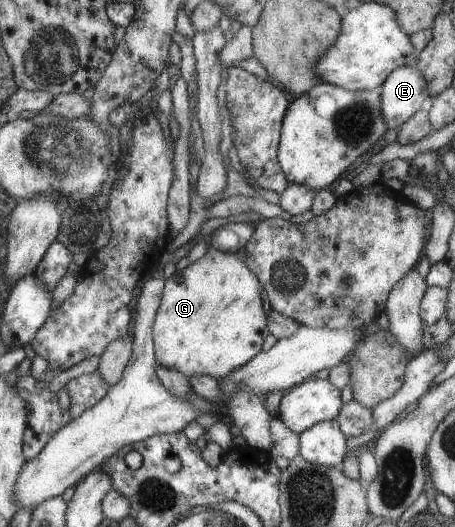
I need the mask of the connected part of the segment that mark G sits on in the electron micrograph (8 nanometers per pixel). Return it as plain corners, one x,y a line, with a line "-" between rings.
208,245
205,254
195,262
190,262
187,267
182,270
175,270
171,276
163,281
162,295
158,305
158,309
154,315
153,323
153,340
154,340
154,360
157,364
166,368
177,370
186,378
192,375
203,374
210,375
218,380
220,377
226,376
230,371
236,370
244,363
250,361
254,355
257,355
262,350
262,343
265,337
269,334
267,329
266,314
263,312
263,303
261,302
261,290
259,289
259,279
257,279
254,272
247,267
247,263
239,259
233,252
224,252
215,249
213,246

